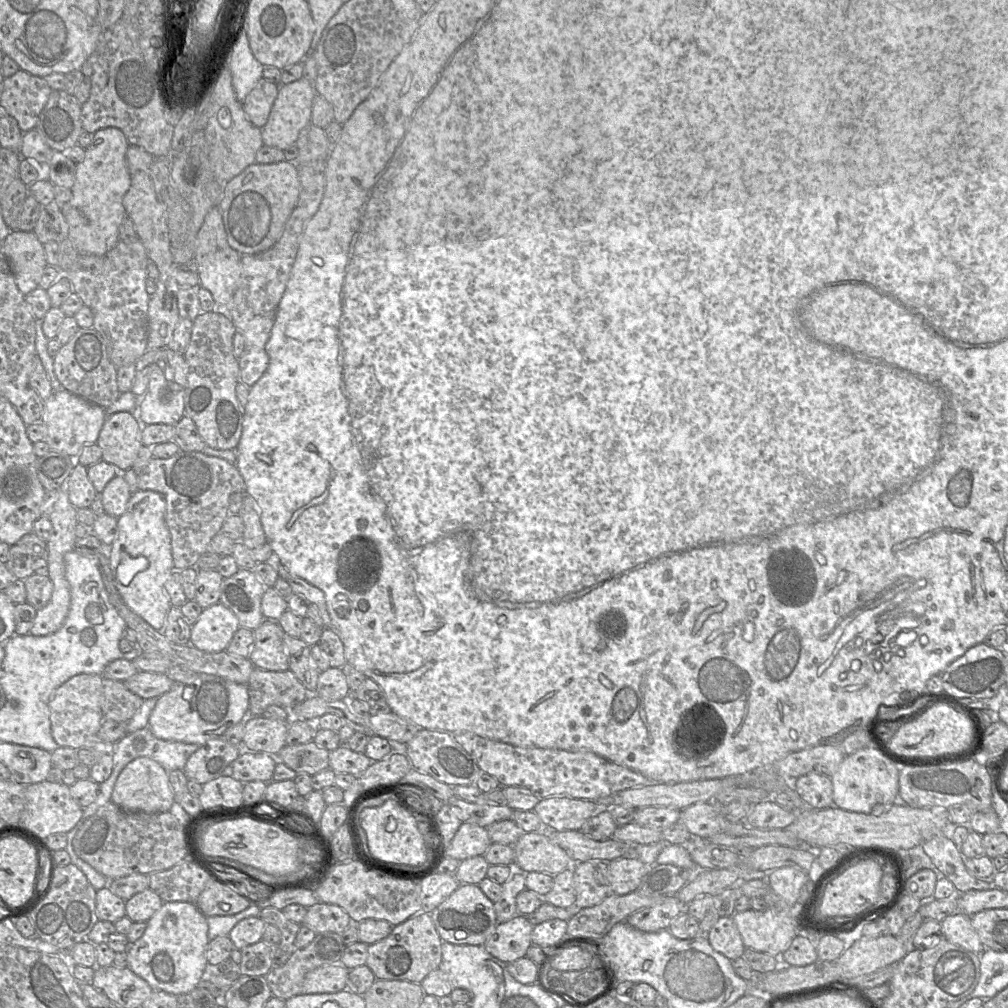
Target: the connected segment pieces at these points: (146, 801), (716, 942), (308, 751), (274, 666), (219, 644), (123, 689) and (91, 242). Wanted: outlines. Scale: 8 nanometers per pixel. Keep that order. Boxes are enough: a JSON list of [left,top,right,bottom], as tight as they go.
[[111,757,175,813],[706,917,746,960],[275,740,329,776],[248,620,289,671],[189,602,239,652],[103,678,144,722],[61,127,131,255]]

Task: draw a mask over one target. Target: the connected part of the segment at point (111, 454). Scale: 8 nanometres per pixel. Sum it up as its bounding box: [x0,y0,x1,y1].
[96,412,143,472]

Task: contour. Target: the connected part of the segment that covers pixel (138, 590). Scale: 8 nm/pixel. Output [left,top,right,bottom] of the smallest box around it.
[108,490,175,631]

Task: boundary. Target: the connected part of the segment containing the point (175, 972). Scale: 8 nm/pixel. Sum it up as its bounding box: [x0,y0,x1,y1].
[127,902,210,994]

